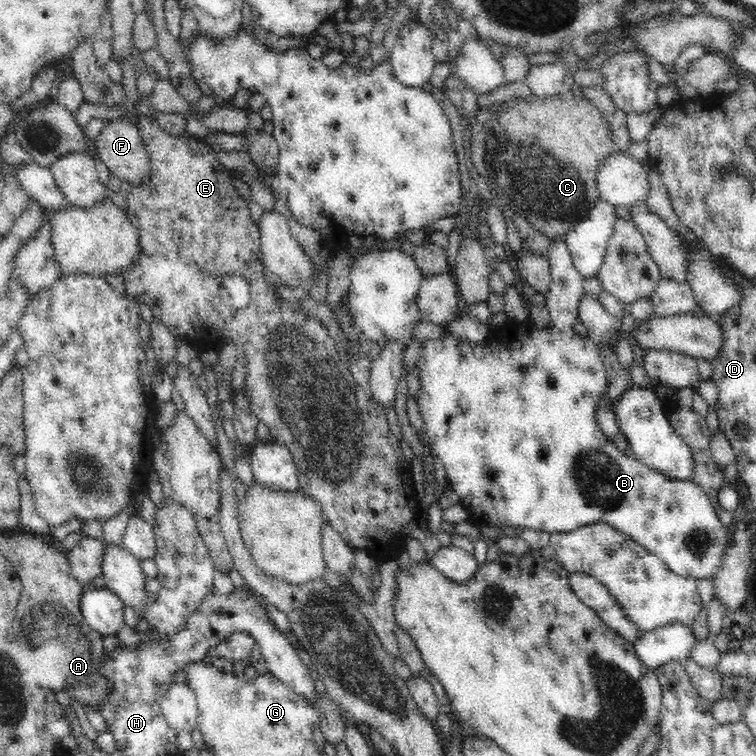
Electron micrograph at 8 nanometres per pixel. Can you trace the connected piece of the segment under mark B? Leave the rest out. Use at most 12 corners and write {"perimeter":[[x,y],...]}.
{"perimeter":[[553,241],[552,328],[423,342],[415,398],[479,525],[604,521],[674,574],[729,548],[702,487],[618,450]]}

